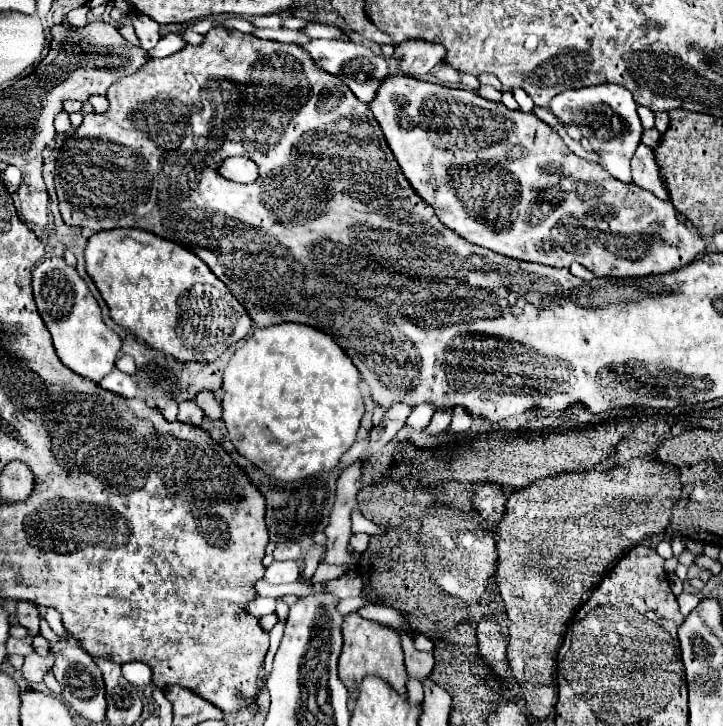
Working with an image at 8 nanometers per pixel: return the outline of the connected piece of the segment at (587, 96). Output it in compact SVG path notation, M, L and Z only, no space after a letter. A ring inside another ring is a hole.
M602 84L566 90L550 100L548 110L560 120L562 126L576 124L582 130L584 138L588 138L592 148L602 156L602 164L612 176L616 176L620 182L634 182L630 174L630 158L640 144L642 124L636 114L638 104L626 88L618 84Z

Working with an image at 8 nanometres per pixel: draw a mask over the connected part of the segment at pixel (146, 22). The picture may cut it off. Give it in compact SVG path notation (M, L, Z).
M132 12L130 16L132 16L132 24L136 28L136 36L140 40L140 48L152 50L156 46L156 42L160 40L160 26L152 18L148 18L140 12Z

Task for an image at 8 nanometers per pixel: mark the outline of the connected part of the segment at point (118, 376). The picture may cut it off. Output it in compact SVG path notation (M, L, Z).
M112 370L108 376L104 376L100 380L100 386L104 390L110 390L110 392L116 392L116 394L122 394L126 398L134 398L136 396L136 380L120 370Z

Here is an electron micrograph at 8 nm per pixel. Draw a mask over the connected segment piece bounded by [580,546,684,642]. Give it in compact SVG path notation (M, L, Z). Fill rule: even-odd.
M636 546L624 558L620 558L612 572L608 572L600 586L592 592L588 604L580 610L580 614L596 610L596 606L632 606L632 610L640 610L640 618L644 614L644 618L658 622L658 626L664 626L664 630L668 630L668 638L672 638L672 642L678 642L676 630L684 622L684 616L680 614L676 596L670 590L668 574L664 572L664 558L660 558L654 548Z

